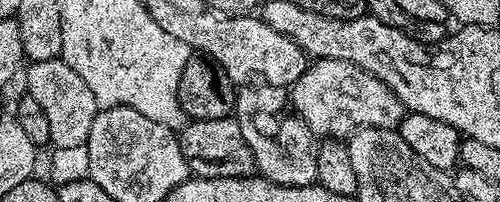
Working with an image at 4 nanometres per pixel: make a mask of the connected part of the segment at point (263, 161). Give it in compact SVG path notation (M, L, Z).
M250 84L239 89L234 114L248 144L257 173L281 186L312 186L318 180L318 146L316 136L304 120L288 112L288 94L281 86Z

